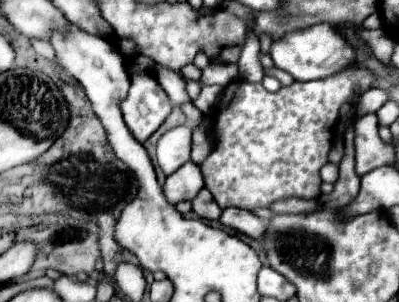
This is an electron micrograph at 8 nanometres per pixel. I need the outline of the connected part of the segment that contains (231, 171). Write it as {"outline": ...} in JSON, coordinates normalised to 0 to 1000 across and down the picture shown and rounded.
{"outline":[[[887,209],[832,255],[802,268],[772,268],[772,275],[732,275],[722,288],[707,288],[692,308],[667,301],[657,275],[581,268],[561,295],[541,374],[541,427],[546,427],[541,487],[501,553],[511,579],[511,619],[536,646],[541,672],[556,692],[672,685],[682,666],[717,659],[717,652],[797,659],[802,606],[807,606],[802,553],[822,540],[822,500],[837,474],[852,354],[882,334],[897,308],[932,295],[942,262],[947,248],[937,235],[917,228],[902,209]]]}

